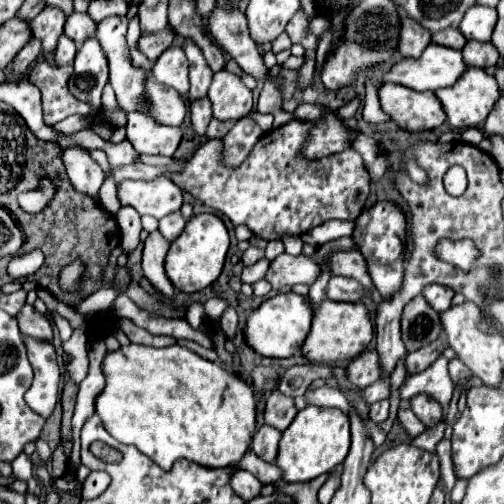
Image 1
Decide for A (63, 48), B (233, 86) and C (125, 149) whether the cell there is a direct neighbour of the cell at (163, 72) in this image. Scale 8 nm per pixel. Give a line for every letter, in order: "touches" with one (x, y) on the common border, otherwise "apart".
A: apart
B: apart
C: apart

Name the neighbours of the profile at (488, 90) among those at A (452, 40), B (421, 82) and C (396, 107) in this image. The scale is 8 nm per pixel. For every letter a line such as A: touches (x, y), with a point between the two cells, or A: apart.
A: apart
B: touches (454, 83)
C: touches (441, 105)

